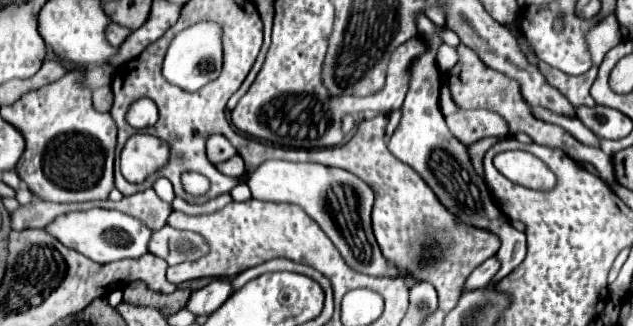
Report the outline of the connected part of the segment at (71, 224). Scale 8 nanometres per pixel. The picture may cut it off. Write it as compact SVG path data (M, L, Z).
M89 209L89 211L73 211L67 215L59 215L51 221L45 231L61 241L65 247L79 251L95 263L109 263L121 259L139 259L147 253L147 243L151 239L151 231L137 219L109 209Z

